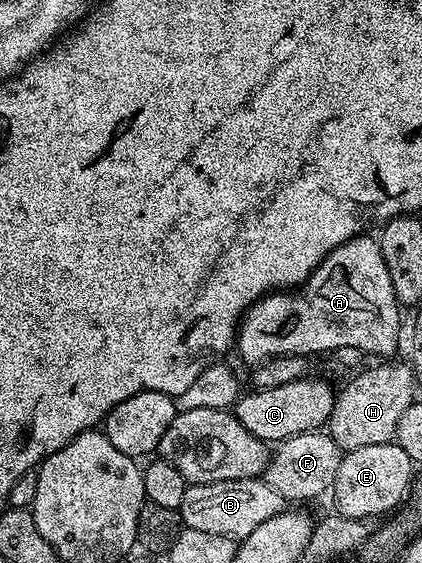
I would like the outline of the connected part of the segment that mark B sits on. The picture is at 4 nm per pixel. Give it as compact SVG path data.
M251 477L241 481L219 481L209 485L189 485L186 495L182 495L182 503L179 507L179 515L183 528L194 531L210 531L210 535L226 535L243 539L246 535L253 533L258 526L266 523L266 519L274 519L274 515L283 513L286 502L274 487L270 487L263 479Z

